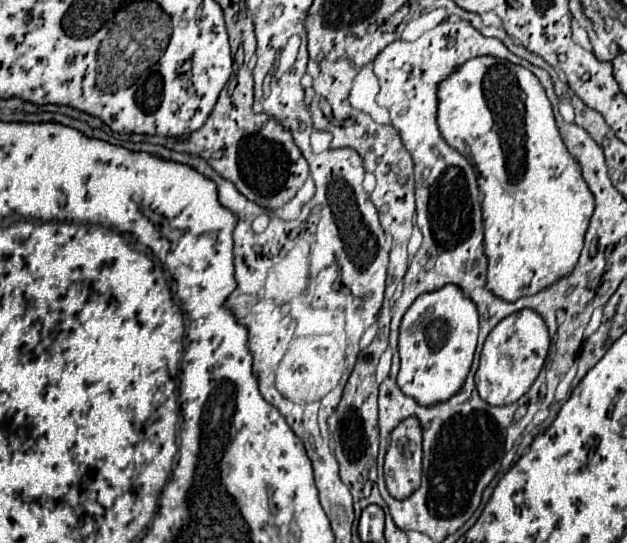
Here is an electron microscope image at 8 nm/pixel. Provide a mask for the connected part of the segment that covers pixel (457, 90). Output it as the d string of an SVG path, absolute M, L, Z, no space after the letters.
M472 58L442 82L438 88L438 100L438 128L444 140L458 152L468 152L478 170L484 246L490 266L488 288L496 296L514 302L522 296L544 290L562 274L570 274L578 262L586 226L594 212L594 196L582 178L580 166L568 154L558 134L552 106L538 78L530 70L502 58Z

